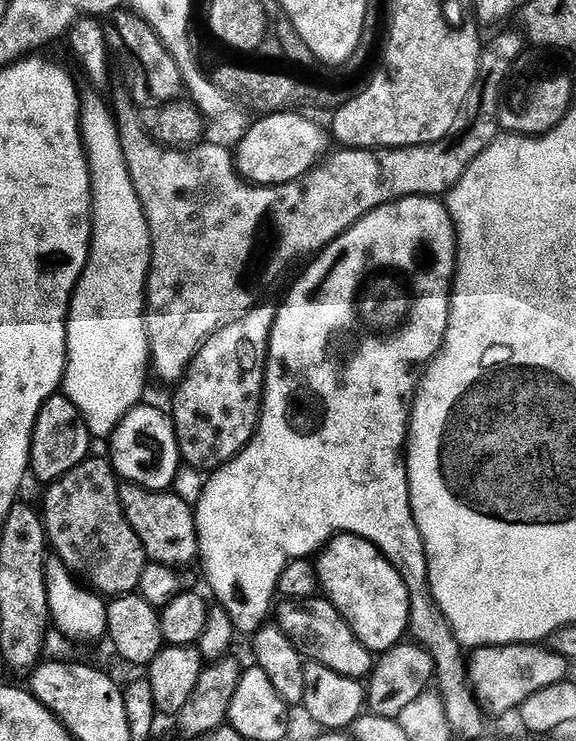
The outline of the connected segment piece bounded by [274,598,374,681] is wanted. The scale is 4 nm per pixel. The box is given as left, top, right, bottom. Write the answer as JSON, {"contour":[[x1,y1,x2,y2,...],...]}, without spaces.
{"contour":[[281,599,275,605,274,620,311,663,326,666,351,680,363,681,371,676,374,667,373,652,358,639,352,627,344,621,342,614,328,599]]}

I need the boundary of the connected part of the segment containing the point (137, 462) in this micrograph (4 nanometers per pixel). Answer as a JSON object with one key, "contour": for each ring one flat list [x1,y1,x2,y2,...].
{"contour":[[141,402,129,410,110,437,112,443,112,469,121,481,137,484,155,492,167,492,173,487,182,467,180,443,176,437,176,425,169,413,160,408,151,408]]}

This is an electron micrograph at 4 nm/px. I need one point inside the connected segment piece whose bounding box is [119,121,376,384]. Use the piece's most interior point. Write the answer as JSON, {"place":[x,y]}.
{"place":[218,243]}

